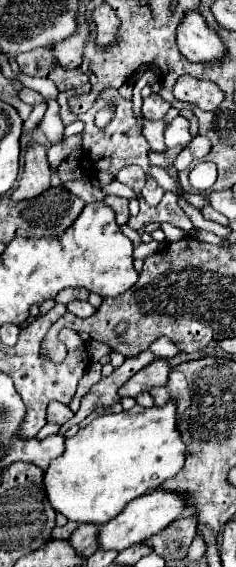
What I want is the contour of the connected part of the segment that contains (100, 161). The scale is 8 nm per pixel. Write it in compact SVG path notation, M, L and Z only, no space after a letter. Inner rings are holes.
M105 89L90 110L76 117L74 113L70 113L70 109L68 109L68 105L66 105L66 101L70 99L70 95L74 95L74 93L62 93L60 99L58 99L58 103L60 103L60 119L62 119L64 125L74 123L76 119L84 121L84 129L82 129L82 161L80 161L82 171L84 171L86 175L98 173L98 171L106 171L106 173L110 173L110 175L116 179L116 175L118 175L118 171L120 171L122 167L132 165L132 163L134 163L134 165L140 165L142 171L146 173L146 185L144 185L142 195L148 205L156 207L156 205L160 203L162 195L164 195L164 189L162 189L162 187L152 179L152 175L150 175L150 161L148 161L150 145L148 145L148 141L144 139L144 135L142 135L142 131L140 131L140 127L138 127L136 115L134 115L134 111L132 111L132 101L120 97L120 93L118 93L116 89ZM108 104L114 104L116 106L116 117L112 119L110 125L106 125L104 129L98 129L98 127L94 125L94 113L97 113L100 108Z

